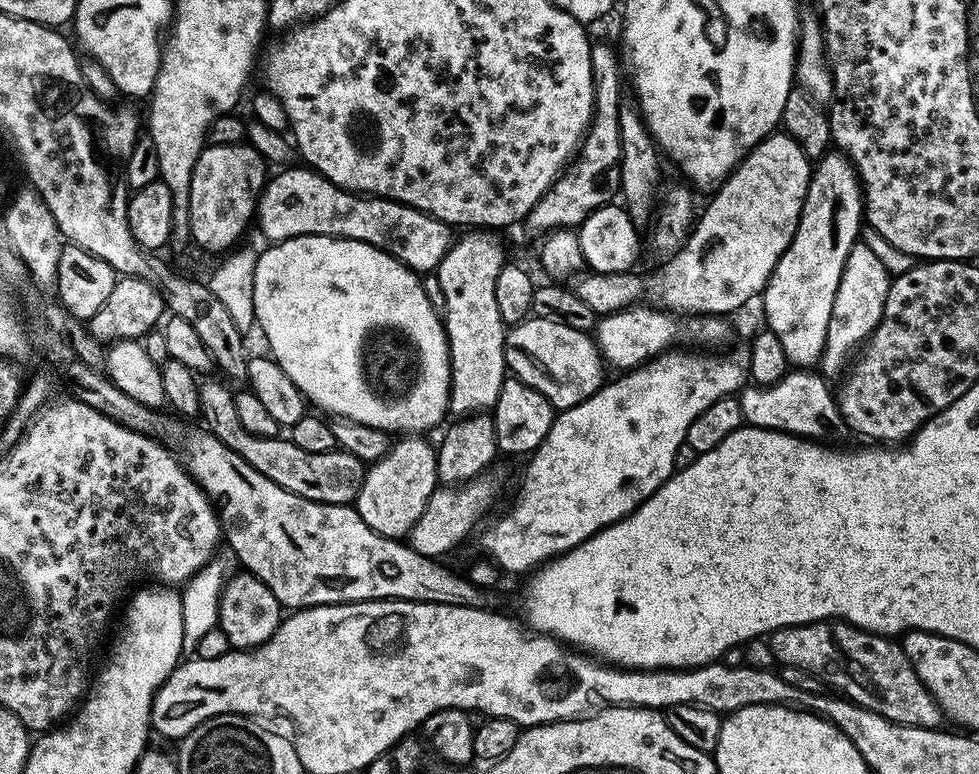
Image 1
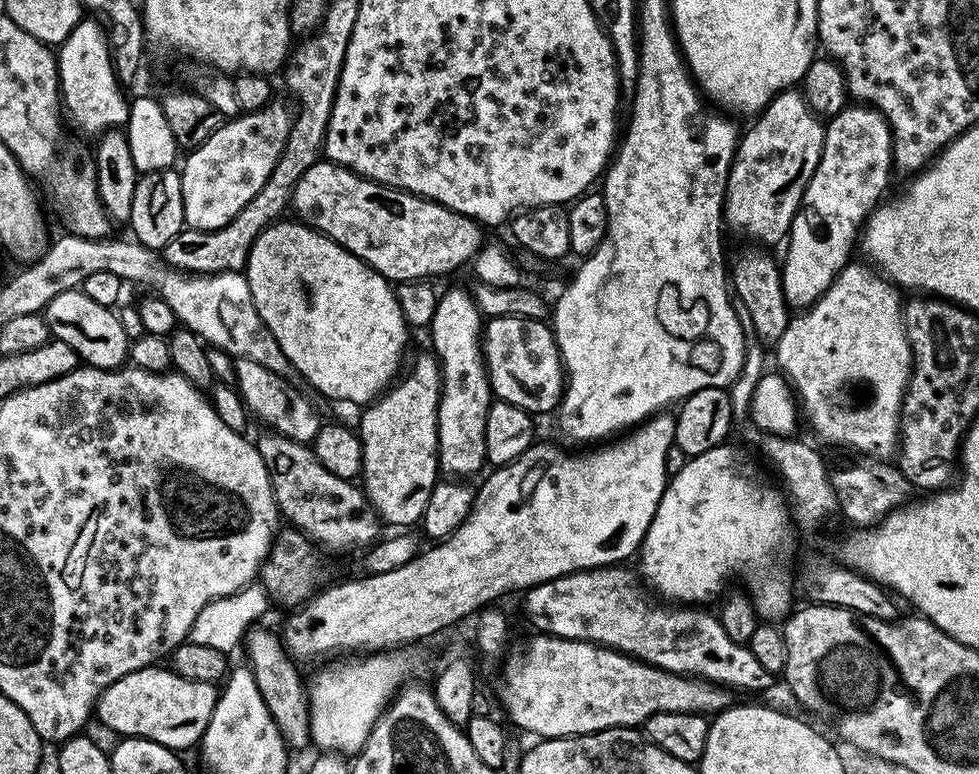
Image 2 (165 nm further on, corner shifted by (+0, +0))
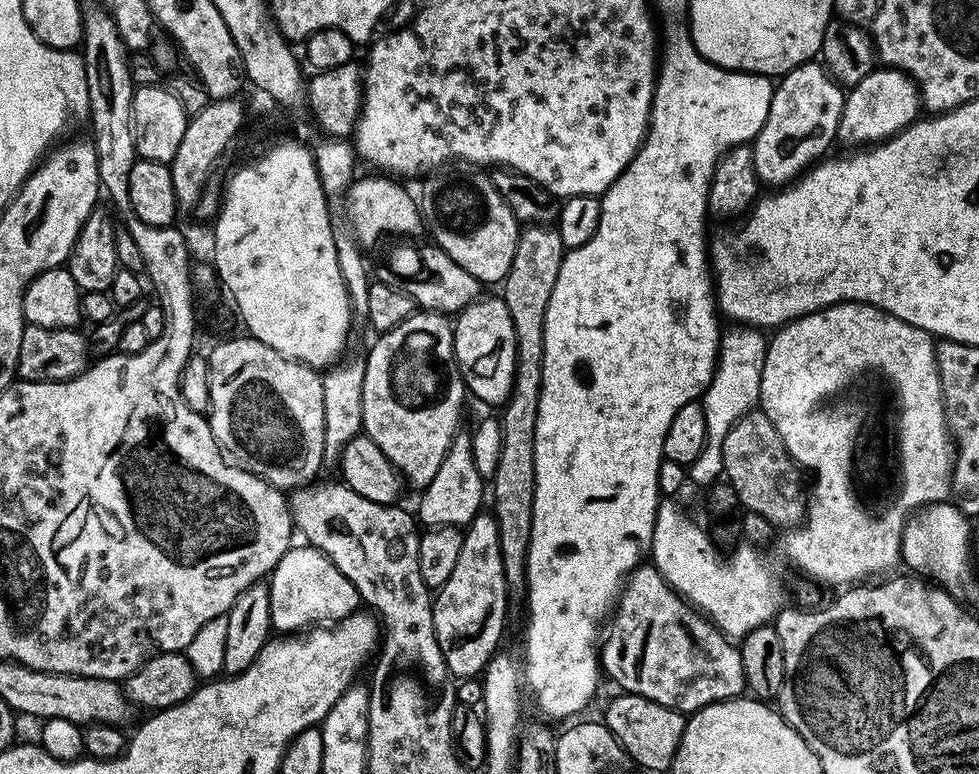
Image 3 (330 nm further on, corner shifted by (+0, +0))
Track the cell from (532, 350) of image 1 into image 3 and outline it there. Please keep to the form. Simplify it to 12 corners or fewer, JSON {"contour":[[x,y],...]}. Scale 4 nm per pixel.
{"contour":[[499,295],[455,313],[452,349],[464,387],[503,406],[516,335]]}

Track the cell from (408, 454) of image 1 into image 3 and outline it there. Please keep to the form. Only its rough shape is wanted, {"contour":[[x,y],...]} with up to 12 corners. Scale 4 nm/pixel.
{"contour":[[416,310],[364,360],[363,435],[427,488],[461,427],[453,321]]}

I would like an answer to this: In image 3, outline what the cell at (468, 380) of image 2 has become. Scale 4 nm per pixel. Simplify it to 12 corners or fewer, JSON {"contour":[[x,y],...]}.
{"contour":[[457,431],[419,496],[424,526],[463,529],[481,515],[486,480],[472,437]]}

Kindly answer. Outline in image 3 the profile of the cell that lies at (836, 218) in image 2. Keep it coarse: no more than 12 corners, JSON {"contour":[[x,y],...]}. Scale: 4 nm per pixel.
{"contour":[[877,67],[847,89],[839,143],[871,146],[921,115],[905,72]]}

